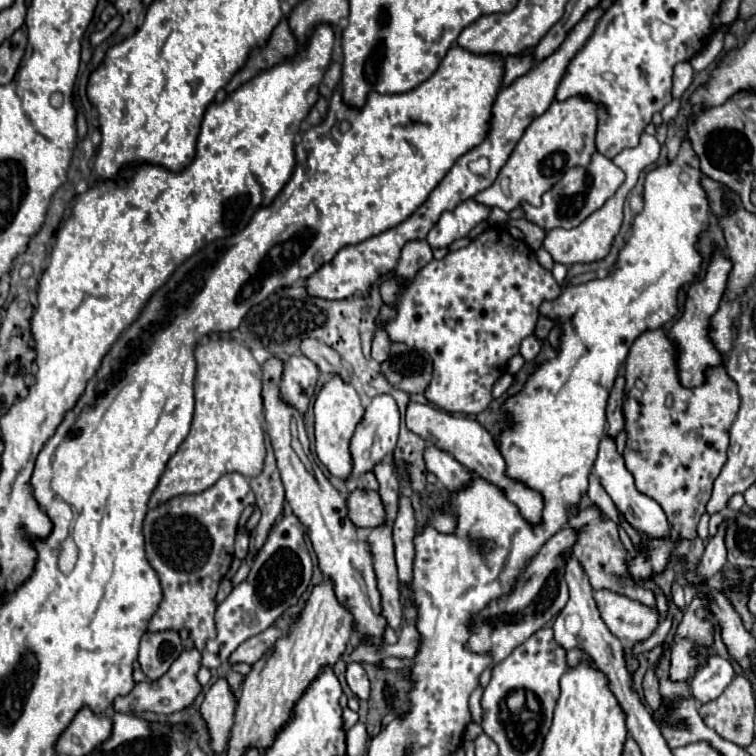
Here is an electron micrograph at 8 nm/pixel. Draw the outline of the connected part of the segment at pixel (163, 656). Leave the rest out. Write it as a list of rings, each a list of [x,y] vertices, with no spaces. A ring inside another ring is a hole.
[[[157,631],[157,633],[145,633],[141,637],[141,649],[139,649],[139,663],[141,671],[147,675],[147,679],[159,679],[165,675],[165,671],[171,667],[171,663],[181,655],[183,645],[177,631]]]

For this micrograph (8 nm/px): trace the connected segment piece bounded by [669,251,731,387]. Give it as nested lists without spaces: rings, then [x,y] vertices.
[[[717,251],[711,259],[711,265],[705,273],[705,277],[691,285],[691,289],[687,291],[687,301],[685,301],[685,313],[681,315],[681,319],[673,325],[673,329],[669,331],[669,337],[677,341],[677,365],[679,365],[679,379],[685,387],[697,387],[705,381],[705,367],[715,367],[719,363],[723,363],[721,353],[713,347],[711,339],[709,339],[709,319],[713,317],[713,313],[719,307],[721,295],[725,291],[727,285],[727,277],[731,271],[731,261]]]

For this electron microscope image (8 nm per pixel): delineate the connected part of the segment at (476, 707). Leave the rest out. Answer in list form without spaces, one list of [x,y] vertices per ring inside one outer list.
[[[477,687],[473,693],[471,693],[471,697],[469,697],[469,710],[471,713],[472,721],[480,723],[483,716],[483,710],[481,707],[481,687]]]

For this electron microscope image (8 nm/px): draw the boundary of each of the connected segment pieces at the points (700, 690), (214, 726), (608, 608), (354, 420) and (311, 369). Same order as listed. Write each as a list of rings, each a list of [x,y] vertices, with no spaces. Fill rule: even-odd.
[[[707,655],[705,663],[697,667],[697,673],[689,681],[691,695],[701,703],[713,701],[733,681],[733,675],[733,667],[727,659],[719,655]]]
[[[219,679],[207,693],[201,705],[201,715],[205,717],[211,739],[213,739],[213,751],[221,753],[227,745],[231,727],[233,727],[233,717],[235,717],[235,697],[229,691],[229,685],[225,679]]]
[[[611,591],[593,593],[605,625],[625,643],[647,639],[659,625],[659,613],[637,601]]]
[[[331,375],[331,379],[321,387],[317,399],[315,399],[315,451],[319,461],[331,471],[331,475],[347,479],[353,463],[349,455],[349,439],[361,421],[361,415],[365,413],[359,393],[355,387],[347,381],[343,381],[339,375]]]
[[[293,355],[285,361],[285,371],[283,371],[283,381],[281,381],[281,393],[283,399],[297,407],[301,413],[307,411],[309,399],[315,395],[315,385],[317,385],[317,365],[303,355]]]

